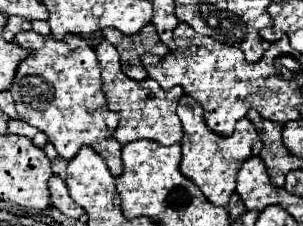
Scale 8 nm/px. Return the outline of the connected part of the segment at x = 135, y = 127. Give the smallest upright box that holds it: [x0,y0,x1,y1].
[96,41,184,147]

